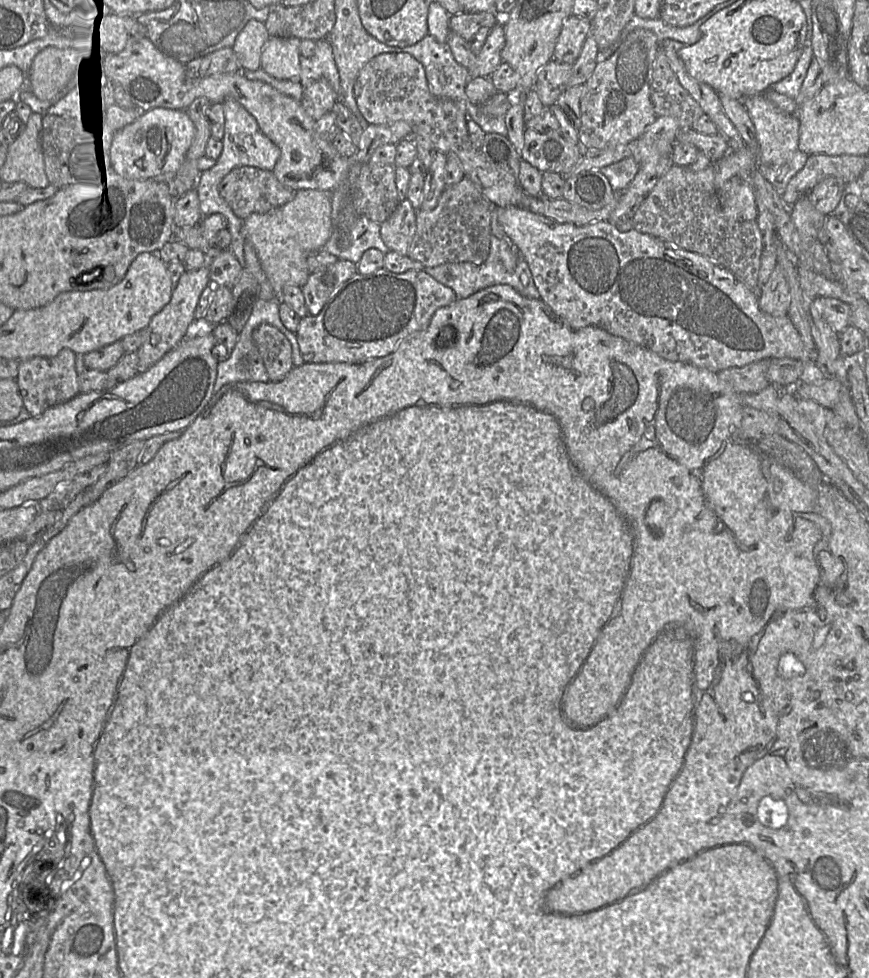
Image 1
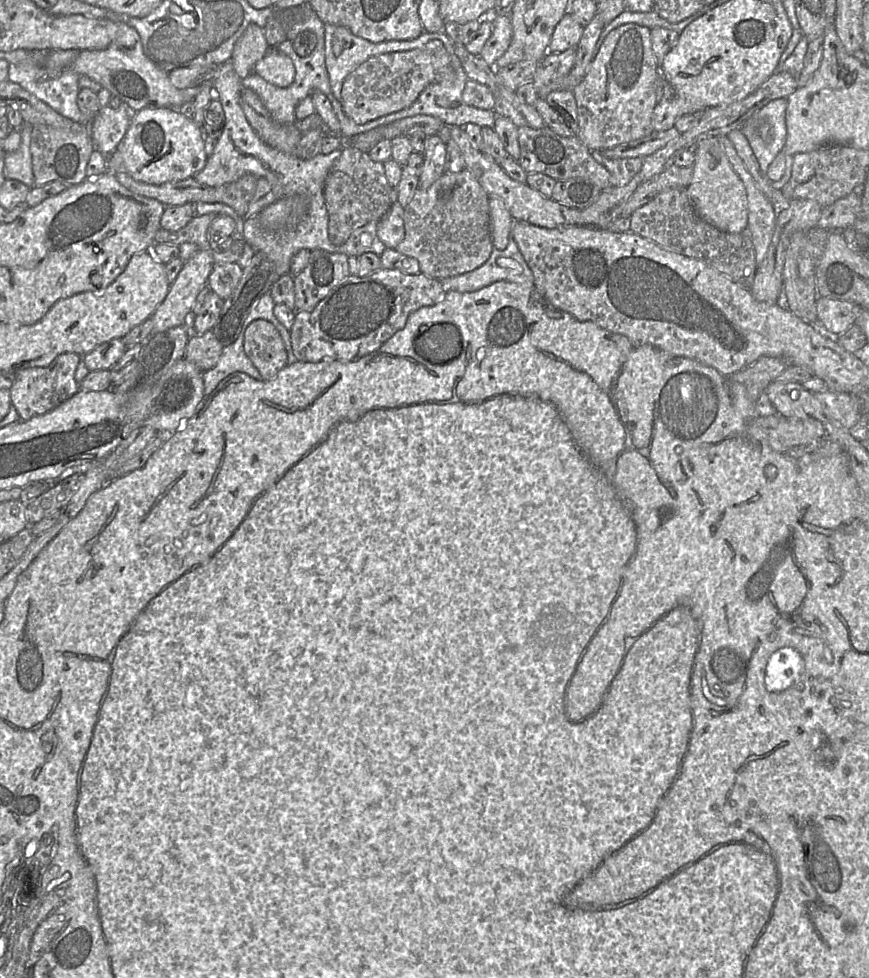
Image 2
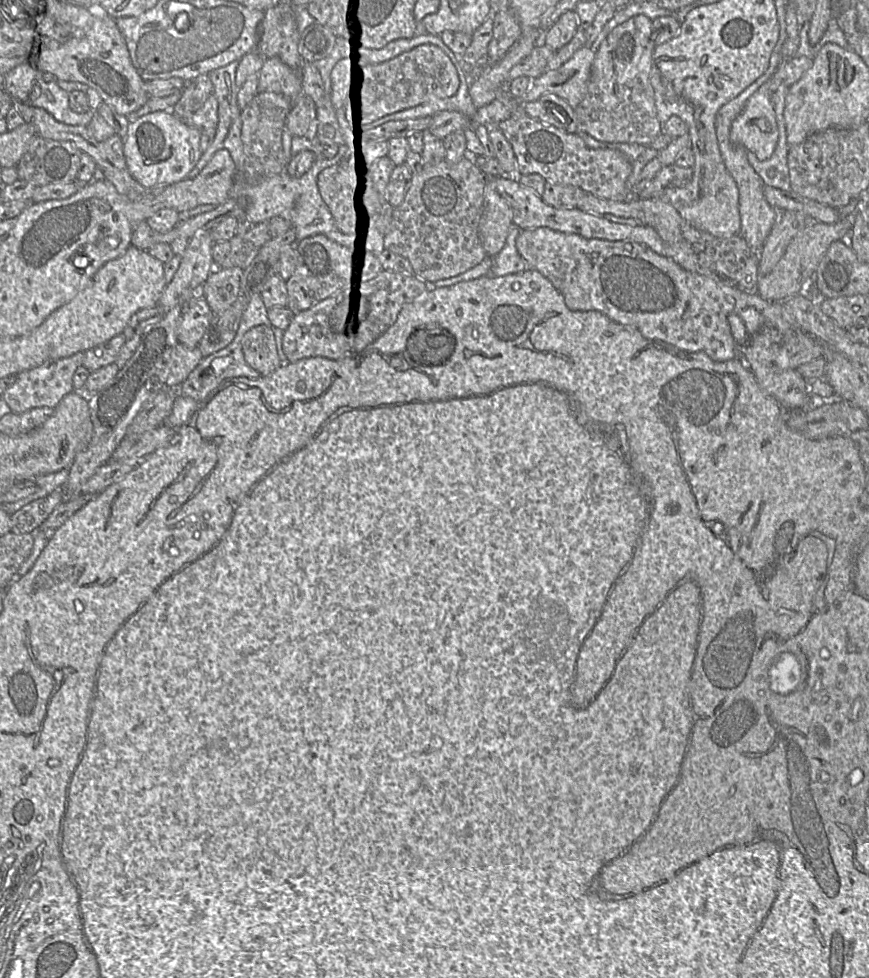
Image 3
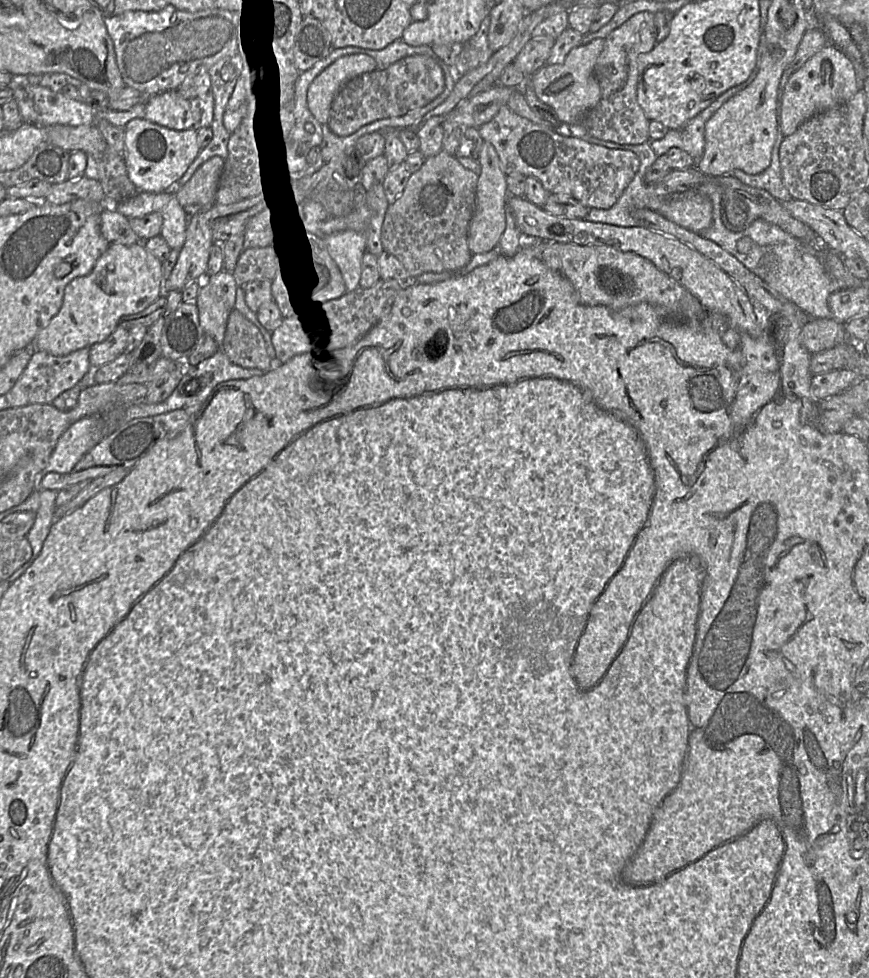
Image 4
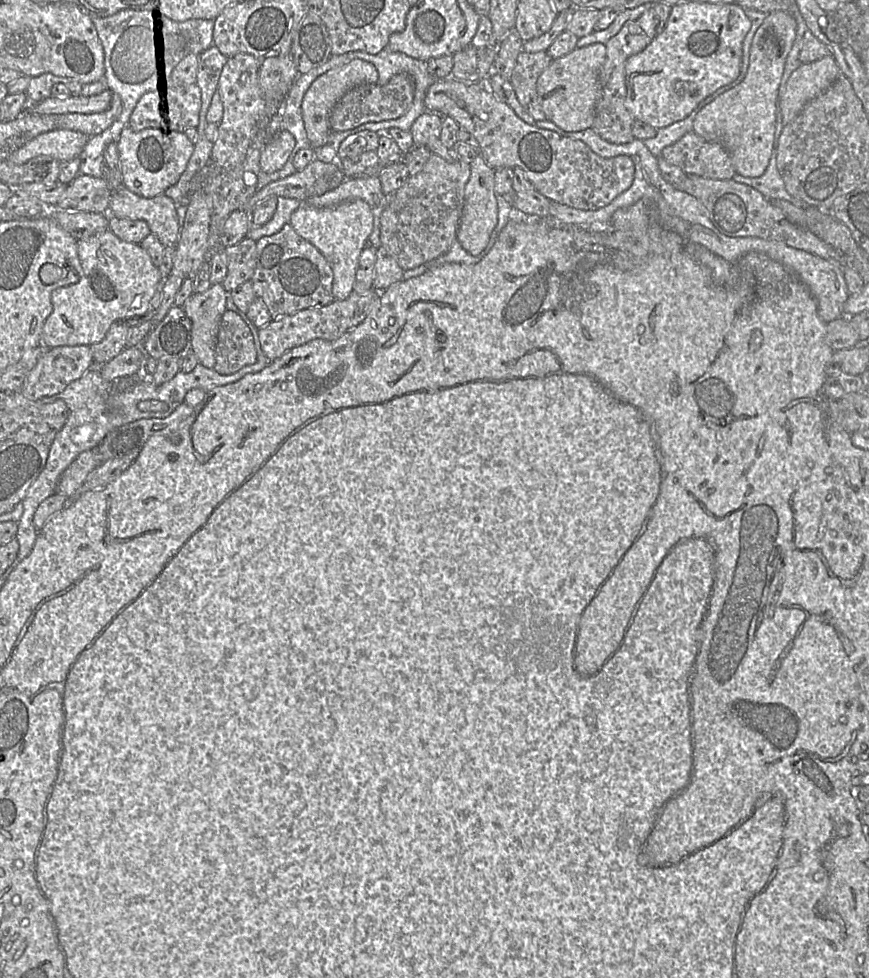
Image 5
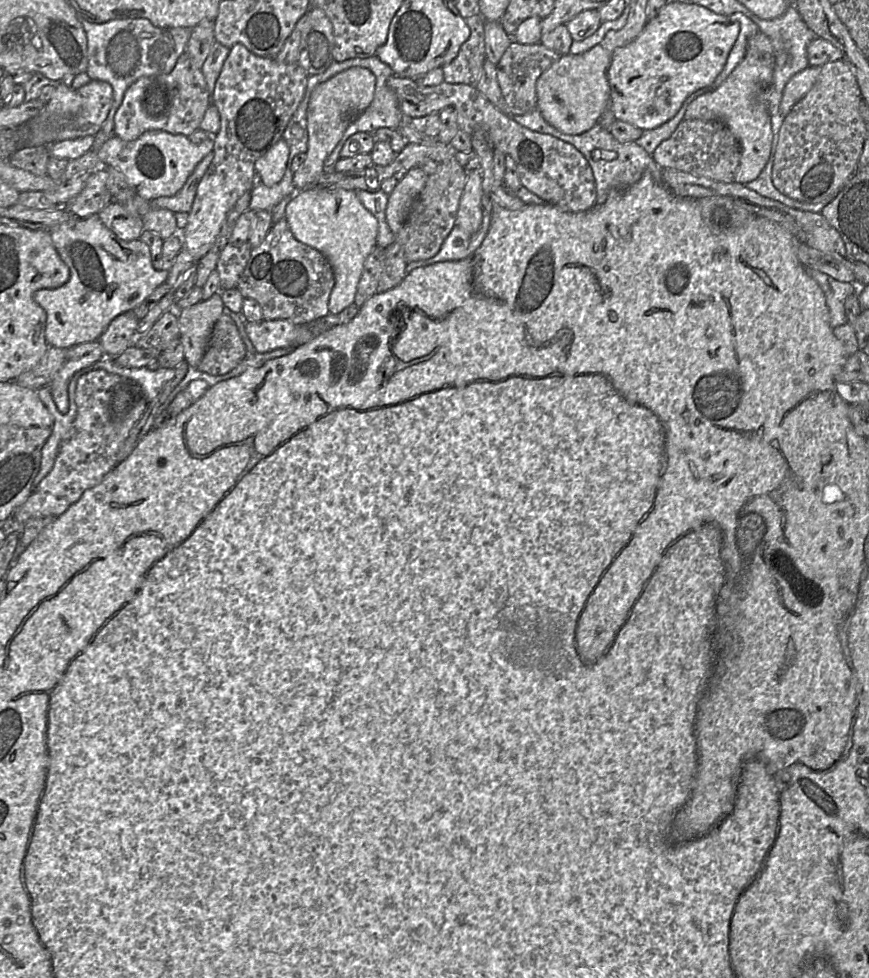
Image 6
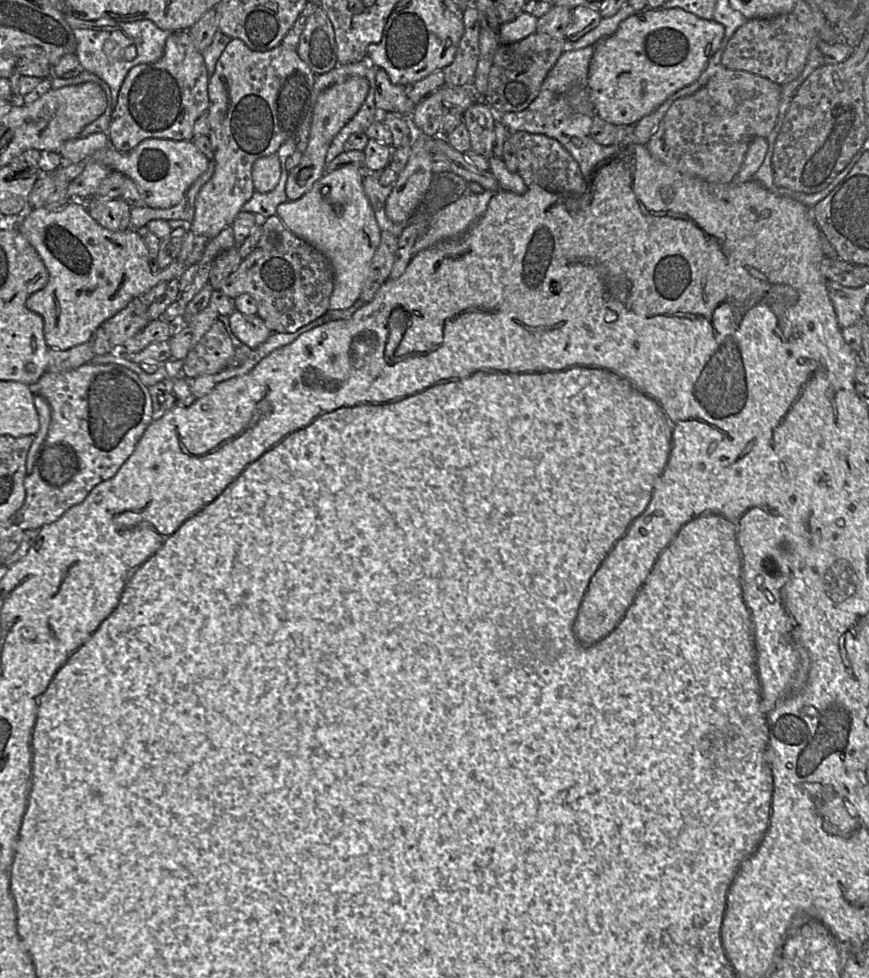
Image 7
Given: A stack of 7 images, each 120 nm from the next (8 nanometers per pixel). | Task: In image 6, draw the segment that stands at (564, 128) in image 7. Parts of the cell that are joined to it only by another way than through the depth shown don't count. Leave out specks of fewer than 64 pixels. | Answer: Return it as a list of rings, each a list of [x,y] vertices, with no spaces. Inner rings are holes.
[[[535,109],[522,114],[510,115],[518,124],[543,134],[552,135],[573,145],[587,159],[595,180],[597,204],[602,204],[611,190],[624,190],[638,182],[645,172],[648,172],[657,182],[664,184],[662,180],[661,168],[642,147],[635,142],[620,143],[599,123],[590,130],[579,135],[568,135],[560,132],[551,126],[541,115],[539,109]]]

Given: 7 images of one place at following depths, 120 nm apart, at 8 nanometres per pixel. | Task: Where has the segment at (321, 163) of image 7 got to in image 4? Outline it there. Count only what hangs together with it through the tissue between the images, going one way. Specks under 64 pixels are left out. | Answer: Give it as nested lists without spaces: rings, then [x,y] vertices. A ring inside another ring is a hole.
[[[352,54],[337,59],[310,84],[307,92],[309,110],[322,125],[327,124],[332,102],[344,85],[376,69],[376,61],[366,54]]]

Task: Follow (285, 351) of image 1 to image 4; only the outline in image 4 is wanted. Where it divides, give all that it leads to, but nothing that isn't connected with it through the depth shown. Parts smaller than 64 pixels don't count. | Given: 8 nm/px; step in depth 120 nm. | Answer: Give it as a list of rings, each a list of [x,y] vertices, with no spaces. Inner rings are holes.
[[[236,309],[229,314],[221,350],[243,368],[270,370],[274,365],[259,329]]]

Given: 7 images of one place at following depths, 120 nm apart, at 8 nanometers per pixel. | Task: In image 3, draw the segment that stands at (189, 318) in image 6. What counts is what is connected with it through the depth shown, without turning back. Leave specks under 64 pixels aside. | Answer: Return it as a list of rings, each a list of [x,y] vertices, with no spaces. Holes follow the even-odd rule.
[[[214,268],[204,286],[204,299],[214,314],[227,310],[237,299],[244,269]]]

